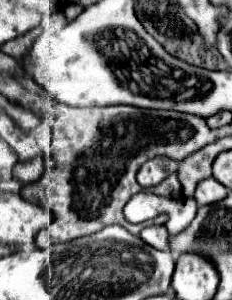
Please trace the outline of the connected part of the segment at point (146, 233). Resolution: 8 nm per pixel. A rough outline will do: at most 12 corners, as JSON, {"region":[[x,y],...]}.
{"region":[[161,225],[141,231],[141,239],[155,249],[167,251],[169,233]]}

